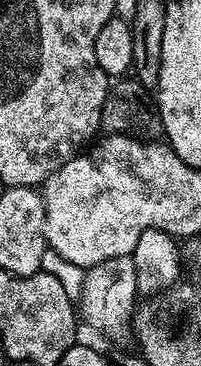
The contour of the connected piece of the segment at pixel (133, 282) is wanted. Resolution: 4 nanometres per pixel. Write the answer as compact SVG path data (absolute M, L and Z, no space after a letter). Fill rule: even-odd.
M130 255L115 256L103 260L99 264L88 267L84 271L85 279L82 282L79 297L79 314L93 330L106 334L113 342L130 341L133 334L133 316L139 302L135 264Z

